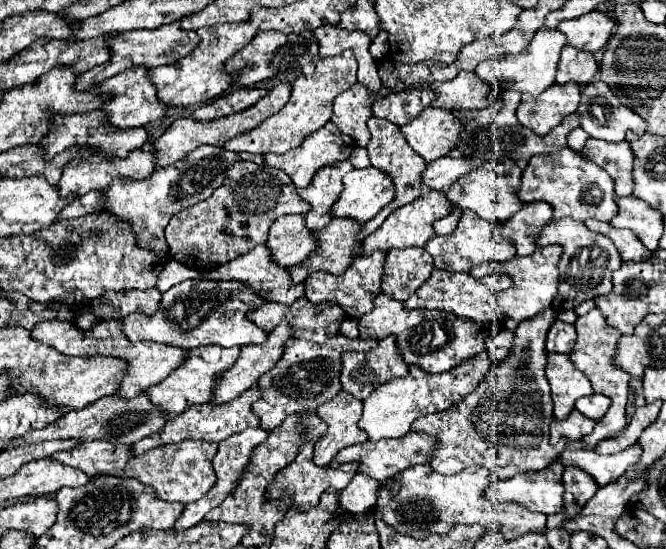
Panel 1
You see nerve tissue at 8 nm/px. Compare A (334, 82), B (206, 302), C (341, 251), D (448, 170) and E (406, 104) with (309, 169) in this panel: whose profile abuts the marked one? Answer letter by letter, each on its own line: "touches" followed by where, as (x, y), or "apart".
A: touches (300, 144)
B: apart
C: apart
D: apart
E: apart

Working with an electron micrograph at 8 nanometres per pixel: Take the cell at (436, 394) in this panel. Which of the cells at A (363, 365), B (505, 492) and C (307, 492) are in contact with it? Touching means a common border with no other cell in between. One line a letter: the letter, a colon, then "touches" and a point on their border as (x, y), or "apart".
A: touches (386, 382)
B: apart
C: apart

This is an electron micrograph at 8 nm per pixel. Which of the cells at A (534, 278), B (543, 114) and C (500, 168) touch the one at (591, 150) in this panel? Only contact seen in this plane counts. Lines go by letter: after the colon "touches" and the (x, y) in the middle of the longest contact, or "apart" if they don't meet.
A: apart
B: apart
C: apart

